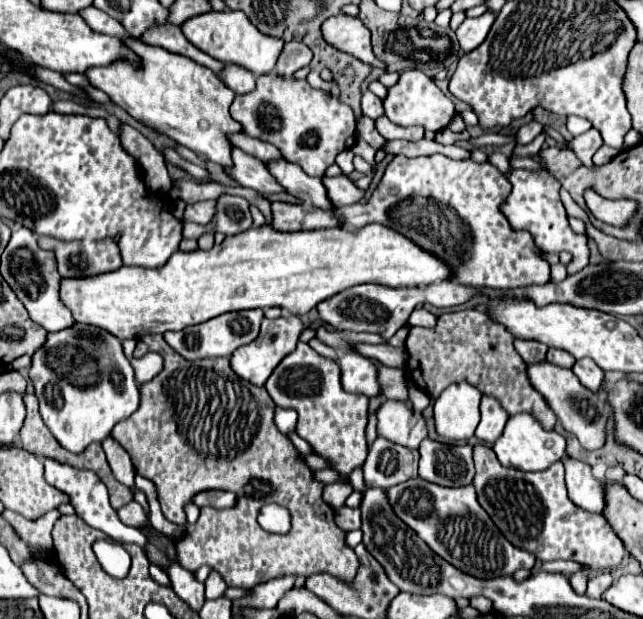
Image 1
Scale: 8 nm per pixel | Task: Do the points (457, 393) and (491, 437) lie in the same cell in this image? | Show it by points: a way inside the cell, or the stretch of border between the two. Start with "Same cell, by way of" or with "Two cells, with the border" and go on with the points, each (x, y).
Two cells, with the border (475, 436), (476, 428), (478, 427), (478, 424), (481, 420), (481, 412), (479, 409), (479, 405), (481, 404), (481, 399), (483, 395)

